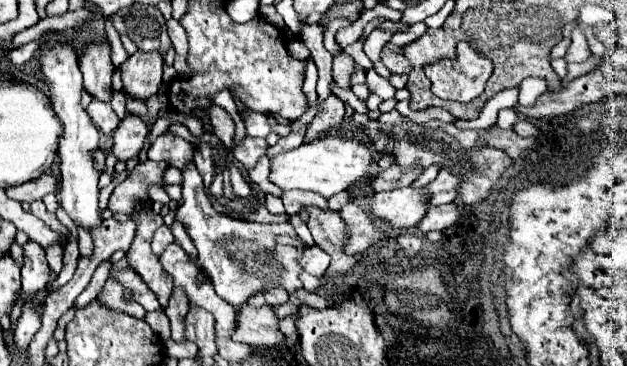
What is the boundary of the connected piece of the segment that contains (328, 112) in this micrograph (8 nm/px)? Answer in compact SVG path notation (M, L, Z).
M330 94L322 106L320 106L320 112L316 114L316 118L312 120L312 124L308 126L308 132L306 132L306 142L314 142L316 138L320 138L328 128L340 128L342 126L342 120L344 120L344 102Z

